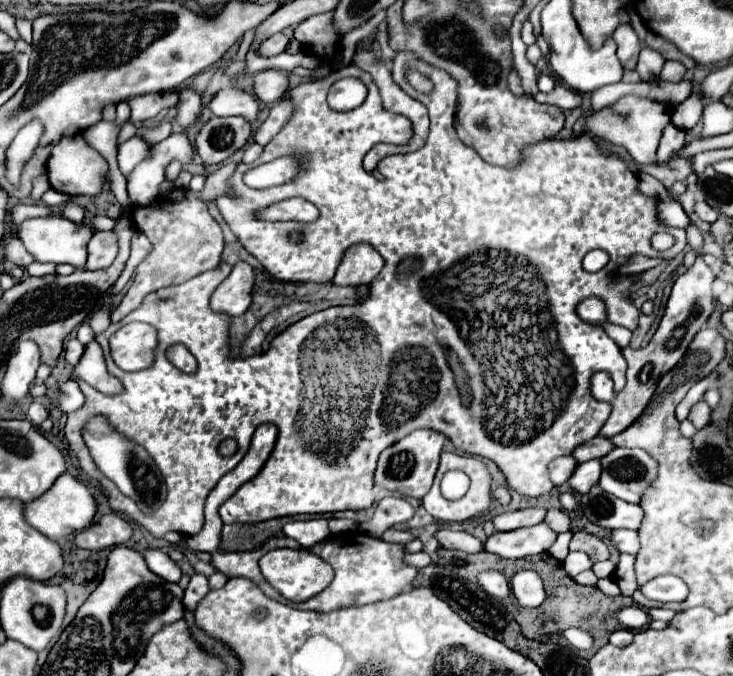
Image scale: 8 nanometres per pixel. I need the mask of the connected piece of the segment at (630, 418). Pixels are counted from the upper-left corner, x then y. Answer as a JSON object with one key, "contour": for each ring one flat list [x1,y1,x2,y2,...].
{"contour":[[698,255,694,265,676,279,670,299,666,303,664,317,662,317,660,327,658,327,656,335,652,337,652,341,644,349,638,349,638,351,634,351,630,347,624,349,624,357,628,361,628,375,626,375,628,381,626,381,626,387,622,393,616,395,616,393,612,393,612,389,596,389,596,373,592,375,592,381,590,381,592,397,598,401,614,401,614,413,610,415,610,421,606,421,606,425,602,427,604,437,614,437,614,435,622,433,624,429,628,429,648,407,662,375,668,373,684,357,694,335,704,327,706,319,714,311,714,295,712,295,714,277,716,277,714,271,704,263,702,255]]}

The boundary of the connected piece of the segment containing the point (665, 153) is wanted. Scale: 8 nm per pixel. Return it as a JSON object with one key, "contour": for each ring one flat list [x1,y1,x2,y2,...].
{"contour":[[668,123,668,127,662,133,662,139,660,139,658,159,660,161,672,161,676,157,676,153,684,147,684,143,686,143,686,131]]}

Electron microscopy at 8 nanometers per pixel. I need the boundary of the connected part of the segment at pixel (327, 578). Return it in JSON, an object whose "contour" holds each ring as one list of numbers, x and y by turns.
{"contour":[[283,548,270,551,260,559,259,567,264,577,268,577,270,585,284,593,284,597,288,597,290,601,306,601,314,597,318,591,328,587,334,577,330,563,326,563,324,559,306,549]]}

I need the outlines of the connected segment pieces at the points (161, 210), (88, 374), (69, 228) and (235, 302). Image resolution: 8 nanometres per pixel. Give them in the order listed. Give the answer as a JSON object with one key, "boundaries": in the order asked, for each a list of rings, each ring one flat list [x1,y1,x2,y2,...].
{"boundaries":[[[226,163,218,171,206,177,206,185,202,191,176,188,161,199,152,201,150,205,134,205,130,207,130,217,136,223,138,231,142,231,152,241,150,255,138,265,134,283,122,297,120,305,112,309,112,323,118,323,130,311,138,309,148,293,154,293,162,287,180,285,204,271,214,269,220,263,220,255,224,249,222,229,208,213,208,203,214,201,220,193,228,191,228,181,238,163]],[[90,341,85,346,82,359,74,367,74,375,102,393,123,391,120,381,108,373,102,347,96,341]],[[48,215,48,217,36,217,36,219,26,219,20,227,20,239,26,245,26,249,38,259,38,261,50,261,50,263,70,263,76,269,84,269,86,263,86,245,94,235,92,225,76,225,66,217,60,215]],[[244,261,236,263,230,277,214,291,210,301,212,309,228,313,230,317,242,315,252,303,254,281,256,281,254,269]]]}

